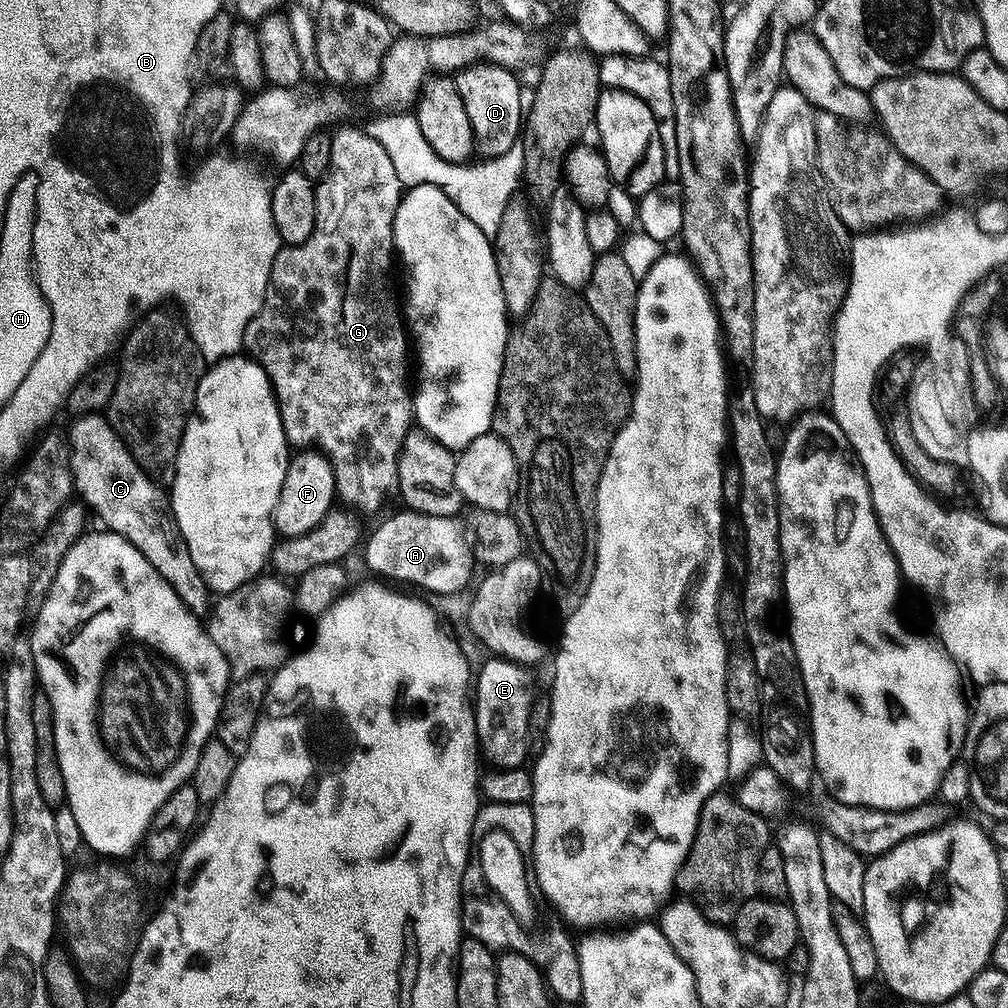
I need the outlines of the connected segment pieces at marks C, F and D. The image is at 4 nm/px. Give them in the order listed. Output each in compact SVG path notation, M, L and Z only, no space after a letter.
M91 412L89 416L77 416L71 422L72 429L66 432L67 446L70 451L69 464L72 467L75 491L81 494L83 503L92 512L94 510L100 515L100 520L104 523L101 525L107 531L116 532L122 538L126 538L126 542L133 544L144 555L146 562L150 562L150 566L154 566L154 570L158 570L158 574L162 574L162 578L170 582L178 598L182 598L182 602L191 612L207 613L210 608L210 600L208 602L210 589L200 576L198 566L194 564L194 558L190 556L190 550L178 530L169 493L141 468L124 439L113 430L107 415Z
M319 450L297 451L289 459L286 478L282 482L280 497L272 515L277 533L287 538L314 530L314 526L318 526L318 522L322 522L322 518L333 511L336 499L336 475L332 469L332 461Z
M477 62L459 69L454 79L458 94L462 94L462 106L466 106L466 118L470 120L472 127L472 138L474 141L474 152L477 157L491 158L502 154L510 149L522 132L522 115L519 110L519 100L522 95L522 85L514 71L507 72L507 67L495 62Z

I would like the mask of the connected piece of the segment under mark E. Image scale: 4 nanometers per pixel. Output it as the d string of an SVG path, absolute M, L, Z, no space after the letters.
M491 657L477 673L474 684L474 711L476 713L477 741L481 747L483 759L498 767L498 770L511 771L519 769L523 764L528 752L527 736L530 736L531 711L538 693L536 684L529 667L520 665L507 658Z

